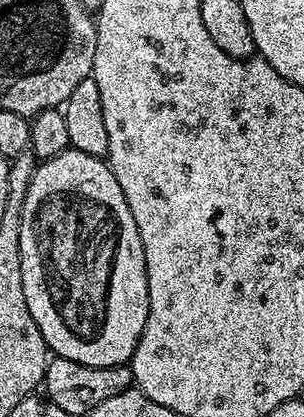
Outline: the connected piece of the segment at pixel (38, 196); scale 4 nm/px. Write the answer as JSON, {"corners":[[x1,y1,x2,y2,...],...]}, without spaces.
{"corners":[[69,148,58,156,43,159,37,165,30,180,30,188,26,188,26,200,22,204,22,228,18,232,18,248,22,256,22,292,26,292,26,308,30,308,30,316,34,316,34,324,38,324,38,332,42,332,49,351,57,358,74,360,87,366,122,366,131,363,134,348,138,348,138,340,150,316,146,256,142,252,142,236,138,236,138,224,134,224,134,216,130,216,130,204,126,204,126,196,122,196,122,188,118,188,118,180,114,180,114,172,104,158,95,158,86,152]]}

